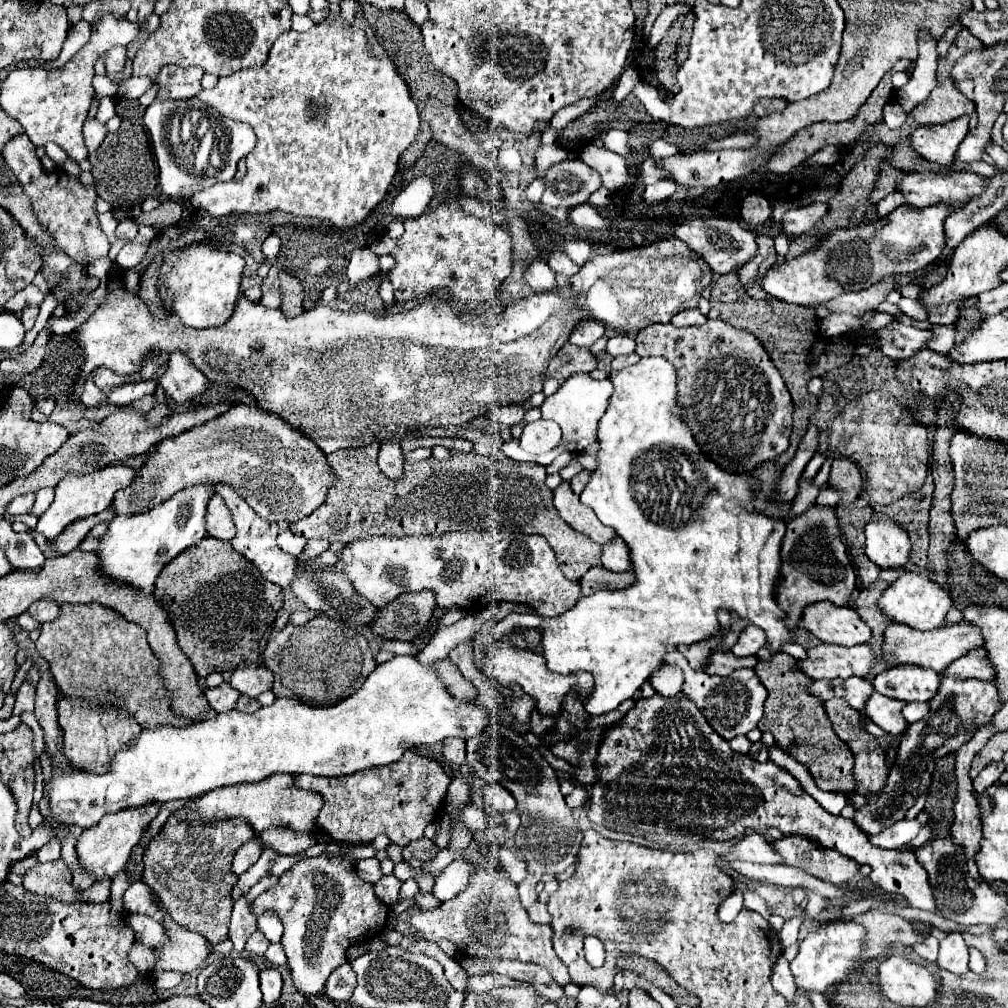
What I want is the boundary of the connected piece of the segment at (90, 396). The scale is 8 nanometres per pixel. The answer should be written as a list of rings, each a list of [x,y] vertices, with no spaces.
[[[90,377],[86,379],[84,387],[86,387],[86,395],[82,397],[82,403],[84,403],[86,407],[94,407],[94,405],[100,405],[100,403],[104,401],[102,389],[100,389],[100,387],[96,387],[96,385],[94,385],[94,381],[92,381]]]

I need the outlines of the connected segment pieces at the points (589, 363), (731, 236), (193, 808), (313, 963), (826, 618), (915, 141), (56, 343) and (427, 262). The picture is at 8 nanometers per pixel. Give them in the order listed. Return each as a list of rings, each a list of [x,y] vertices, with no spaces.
[[[566,343],[548,365],[542,389],[544,397],[556,393],[568,377],[576,373],[590,373],[592,369],[596,369],[596,357],[588,349]]]
[[[688,219],[674,227],[674,237],[682,239],[692,251],[696,251],[716,275],[726,275],[758,253],[756,235],[730,219]]]
[[[276,773],[274,777],[268,777],[266,781],[260,781],[258,785],[238,785],[238,787],[216,789],[198,799],[188,801],[182,809],[172,811],[172,815],[178,817],[178,821],[186,821],[190,813],[196,813],[206,823],[214,823],[222,819],[244,819],[256,833],[268,827],[276,827],[276,825],[290,827],[294,831],[314,831],[316,815],[322,809],[322,797],[304,789],[294,789],[292,779],[294,775]]]
[[[328,857],[300,859],[272,889],[254,899],[252,911],[256,915],[274,911],[280,917],[284,925],[280,943],[284,945],[292,969],[294,987],[308,999],[324,997],[326,979],[346,961],[346,949],[354,941],[366,941],[372,933],[376,937],[388,919],[388,905],[376,899],[374,885],[362,881],[348,861]]]
[[[830,601],[808,605],[802,613],[802,625],[824,643],[854,647],[872,639],[870,627],[852,607],[840,607]]]
[[[962,115],[958,119],[952,119],[942,125],[926,125],[912,131],[912,147],[918,155],[922,155],[928,161],[936,161],[940,165],[952,165],[958,145],[962,143],[962,137],[968,133],[970,117]]]
[[[74,333],[70,335],[52,335],[48,341],[48,351],[44,355],[42,365],[22,375],[16,387],[26,389],[32,399],[60,399],[70,393],[70,385],[74,385],[74,377],[82,367],[82,349],[74,341]]]
[[[448,199],[446,203],[438,205],[434,211],[424,213],[416,219],[404,221],[404,235],[398,239],[398,251],[394,253],[396,269],[388,273],[388,279],[394,287],[394,299],[398,303],[406,303],[414,297],[426,297],[432,291],[448,291],[452,299],[462,305],[464,309],[486,309],[494,303],[500,293],[502,281],[512,271],[512,245],[510,235],[496,225],[488,225],[484,217],[475,217],[466,213],[460,205],[460,199]]]

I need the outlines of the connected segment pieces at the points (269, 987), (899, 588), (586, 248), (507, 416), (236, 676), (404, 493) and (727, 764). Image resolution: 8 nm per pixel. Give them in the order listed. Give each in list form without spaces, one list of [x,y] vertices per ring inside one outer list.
[[[276,967],[260,971],[260,987],[266,1003],[274,1003],[280,999],[282,993],[282,975]]]
[[[902,571],[902,575],[884,591],[878,605],[886,613],[886,617],[890,617],[892,621],[910,625],[914,629],[930,631],[930,629],[944,625],[944,619],[950,607],[954,605],[954,601],[950,597],[950,591],[946,591],[942,585],[928,579],[926,575],[914,573],[914,571]]]
[[[568,237],[568,241],[564,243],[564,251],[568,253],[568,257],[578,263],[580,267],[590,259],[590,243],[586,239],[578,239],[578,237]]]
[[[504,405],[504,407],[492,407],[492,415],[496,413],[500,425],[514,425],[522,421],[524,407],[522,405]]]
[[[238,667],[230,677],[230,685],[248,697],[258,697],[260,693],[272,689],[274,675],[266,667]]]
[[[370,443],[358,449],[342,449],[326,457],[332,467],[336,481],[328,489],[326,501],[308,517],[290,523],[290,531],[294,535],[302,535],[306,539],[328,539],[352,543],[354,539],[364,539],[370,535],[436,535],[444,531],[516,531],[516,533],[534,533],[546,537],[556,553],[556,561],[562,573],[570,581],[578,581],[592,565],[600,565],[602,545],[586,537],[584,533],[572,529],[554,509],[552,491],[546,487],[546,469],[538,463],[520,463],[508,459],[502,451],[498,455],[478,455],[470,453],[454,453],[446,461],[438,461],[434,457],[406,463],[404,475],[400,479],[386,477],[376,465],[378,443]]]
[[[656,693],[650,699],[638,699],[634,709],[630,709],[622,721],[610,725],[602,735],[594,769],[598,771],[598,783],[590,787],[588,815],[596,825],[640,835],[662,845],[688,845],[702,839],[728,841],[732,837],[742,837],[748,831],[764,831],[774,827],[784,835],[808,837],[822,847],[854,859],[860,865],[870,865],[870,879],[876,887],[888,893],[904,895],[912,907],[936,911],[934,895],[930,893],[928,885],[928,873],[916,861],[912,851],[900,853],[872,845],[870,837],[852,819],[830,815],[800,789],[800,783],[786,769],[772,761],[758,763],[748,755],[734,753],[728,741],[712,729],[706,717],[702,717],[702,711],[686,693],[676,693],[674,697],[662,697]]]

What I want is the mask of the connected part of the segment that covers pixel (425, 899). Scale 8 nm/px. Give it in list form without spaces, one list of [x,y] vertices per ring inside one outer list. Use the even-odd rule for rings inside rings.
[[[416,893],[414,895],[414,903],[420,907],[420,909],[436,909],[440,903],[434,899],[434,895],[424,895],[424,893]]]

